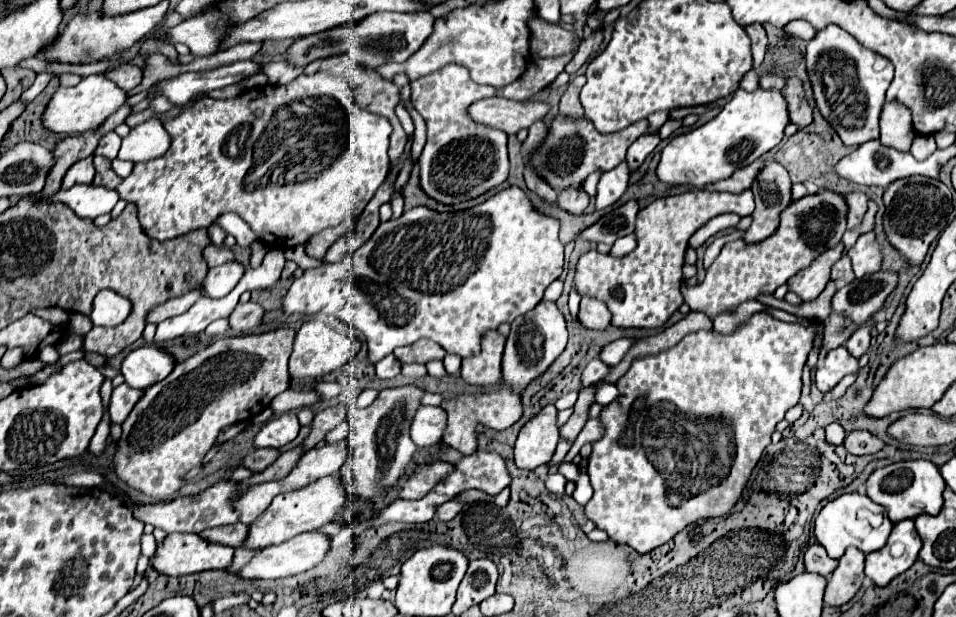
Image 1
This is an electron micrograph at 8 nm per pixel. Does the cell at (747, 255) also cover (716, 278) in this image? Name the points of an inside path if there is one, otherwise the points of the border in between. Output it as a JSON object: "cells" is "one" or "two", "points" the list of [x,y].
{"cells":"one","points":[[732,271],[723,280]]}

